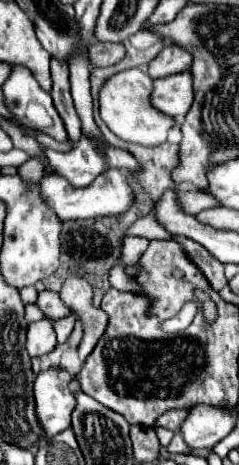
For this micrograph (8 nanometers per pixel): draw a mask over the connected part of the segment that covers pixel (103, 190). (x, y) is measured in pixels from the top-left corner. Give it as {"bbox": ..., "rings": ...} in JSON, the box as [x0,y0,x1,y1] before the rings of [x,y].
{"bbox":[41,171,133,221],"rings":[[[103,171],[91,185],[81,189],[71,187],[65,179],[57,175],[47,175],[41,181],[41,199],[45,199],[45,205],[53,207],[55,215],[61,221],[93,219],[93,217],[111,217],[111,215],[125,213],[133,201],[133,191],[119,171]]]}

